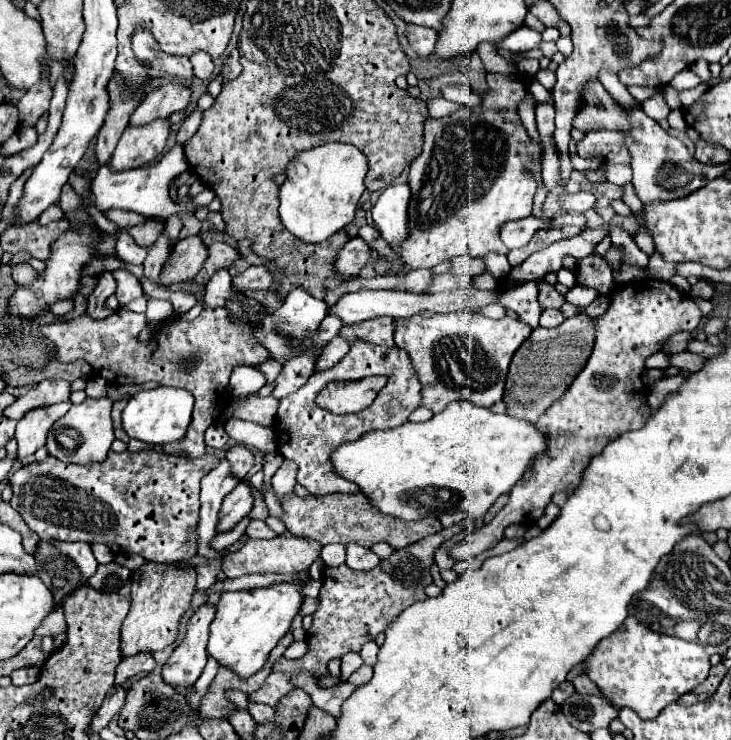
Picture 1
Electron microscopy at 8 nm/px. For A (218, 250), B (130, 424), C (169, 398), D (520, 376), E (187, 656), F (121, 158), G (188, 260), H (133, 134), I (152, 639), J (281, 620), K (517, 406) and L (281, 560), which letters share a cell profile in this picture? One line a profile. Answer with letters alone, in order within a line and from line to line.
A
B C
D K
E
F H
G
I
J
L

